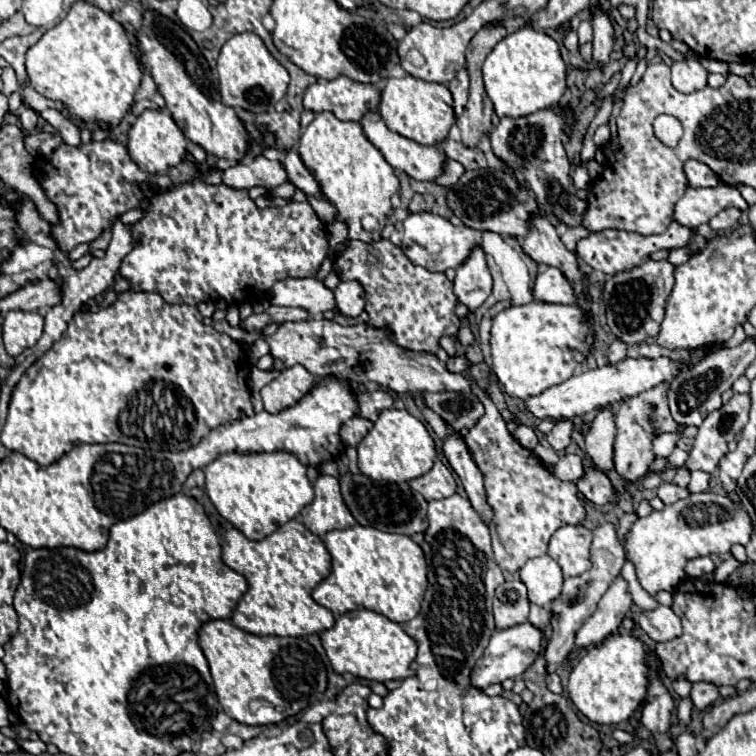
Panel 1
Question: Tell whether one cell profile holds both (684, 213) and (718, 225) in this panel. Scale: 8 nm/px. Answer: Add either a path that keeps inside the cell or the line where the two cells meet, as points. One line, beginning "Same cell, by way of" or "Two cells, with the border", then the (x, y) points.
Two cells, with the border (708, 223), (713, 217), (715, 217), (715, 215), (718, 215), (721, 211), (724, 211), (728, 208), (738, 209), (739, 211), (742, 211), (744, 214)

